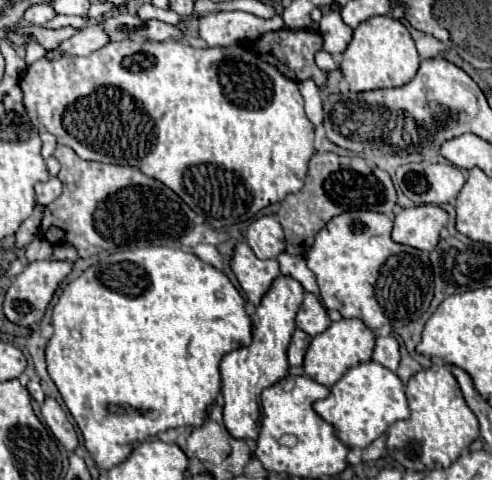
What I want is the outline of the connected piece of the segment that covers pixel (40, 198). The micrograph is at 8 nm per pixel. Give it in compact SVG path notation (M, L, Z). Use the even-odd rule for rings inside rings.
M50 178L48 182L38 182L34 186L36 190L36 204L40 206L48 206L52 200L56 200L62 192L62 184L58 178Z

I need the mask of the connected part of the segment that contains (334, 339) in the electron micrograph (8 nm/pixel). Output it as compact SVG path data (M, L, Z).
M342 318L338 322L332 322L322 334L312 338L308 352L304 356L304 374L322 386L328 386L328 384L334 386L348 368L360 362L370 362L372 350L374 350L374 332L356 318L350 318L350 320Z

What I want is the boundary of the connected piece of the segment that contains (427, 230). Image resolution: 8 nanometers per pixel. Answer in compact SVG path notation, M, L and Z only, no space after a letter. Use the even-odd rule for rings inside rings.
M434 204L400 210L394 218L392 240L424 252L432 252L438 244L440 230L448 222L448 214Z

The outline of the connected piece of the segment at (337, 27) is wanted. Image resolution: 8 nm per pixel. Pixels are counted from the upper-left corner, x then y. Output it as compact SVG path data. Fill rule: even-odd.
M332 10L322 16L320 34L324 38L324 50L328 54L332 54L334 58L338 58L346 50L348 42L352 40L352 28L348 28L342 22L338 10Z

